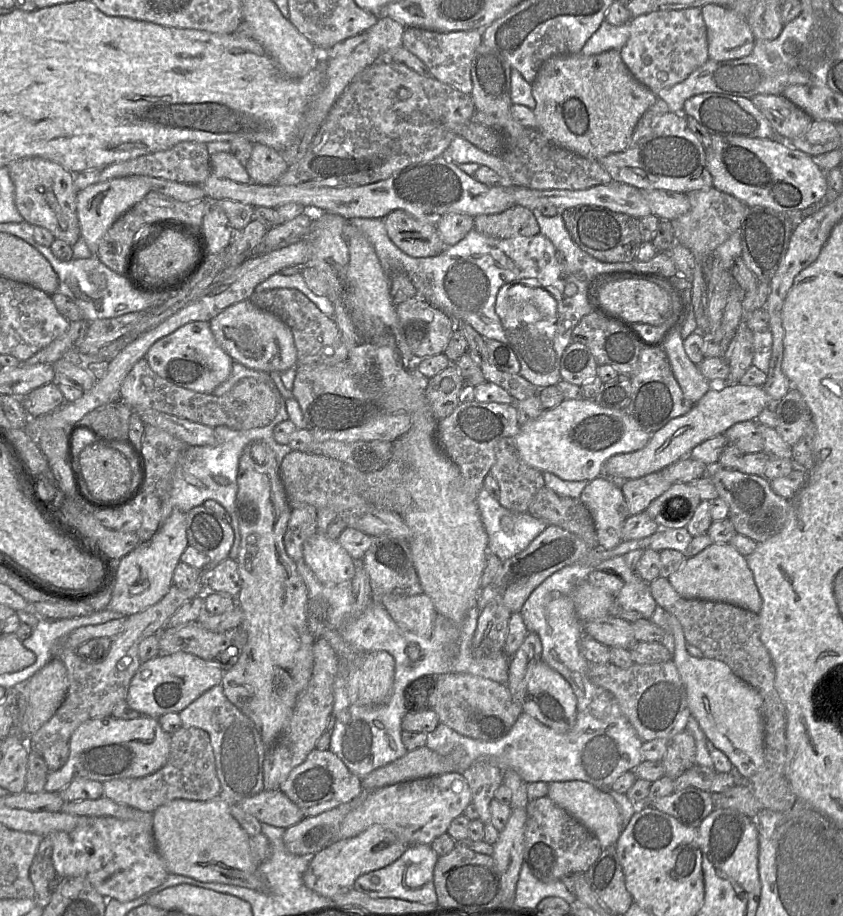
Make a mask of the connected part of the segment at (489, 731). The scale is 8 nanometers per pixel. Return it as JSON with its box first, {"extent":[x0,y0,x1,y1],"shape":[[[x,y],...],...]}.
{"extent":[429,673,523,742],"shape":[[[445,673],[436,676],[436,684],[429,698],[429,708],[436,712],[441,724],[461,735],[488,742],[505,737],[523,713],[521,704],[513,700],[506,684],[467,673]]]}

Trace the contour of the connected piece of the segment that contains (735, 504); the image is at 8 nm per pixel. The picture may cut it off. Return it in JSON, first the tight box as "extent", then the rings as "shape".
{"extent":[704,466,789,544],"shape":[[[719,466],[710,468],[704,476],[711,479],[718,497],[728,505],[728,518],[738,534],[758,544],[767,541],[781,531],[787,520],[789,501],[775,494],[770,486],[770,481],[764,476],[745,474]]]}

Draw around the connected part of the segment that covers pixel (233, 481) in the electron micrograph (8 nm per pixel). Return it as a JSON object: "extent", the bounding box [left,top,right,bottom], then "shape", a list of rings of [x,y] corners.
{"extent":[160,396,292,560],"shape":[[[281,396],[277,413],[268,425],[246,430],[234,430],[226,426],[216,426],[213,427],[216,434],[215,445],[188,445],[178,460],[170,491],[164,498],[160,498],[161,524],[173,510],[180,510],[187,513],[192,508],[203,505],[206,500],[215,500],[220,503],[230,515],[230,524],[234,531],[234,542],[228,558],[236,560],[240,545],[240,532],[235,508],[240,456],[245,446],[251,441],[263,441],[274,451],[276,463],[280,468],[283,458],[292,449],[288,444],[279,444],[276,442],[273,431],[280,422],[288,419],[289,416],[286,410],[285,399]]]}

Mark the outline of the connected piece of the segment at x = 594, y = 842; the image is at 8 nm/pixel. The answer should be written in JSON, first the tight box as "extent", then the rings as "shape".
{"extent":[523,796,602,882],"shape":[[[548,796],[532,799],[527,805],[523,859],[541,882],[561,880],[573,873],[586,873],[602,848],[598,839]]]}

